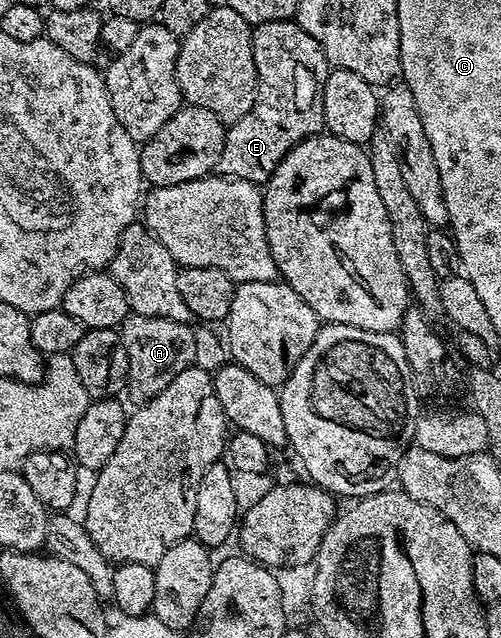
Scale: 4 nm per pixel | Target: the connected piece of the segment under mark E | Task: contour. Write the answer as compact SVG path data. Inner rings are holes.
M293 19L256 26L253 54L257 98L243 119L226 128L223 155L219 155L216 172L222 177L264 183L298 143L318 136L325 129L323 87L331 66L319 43L315 43L315 39L311 39Z

